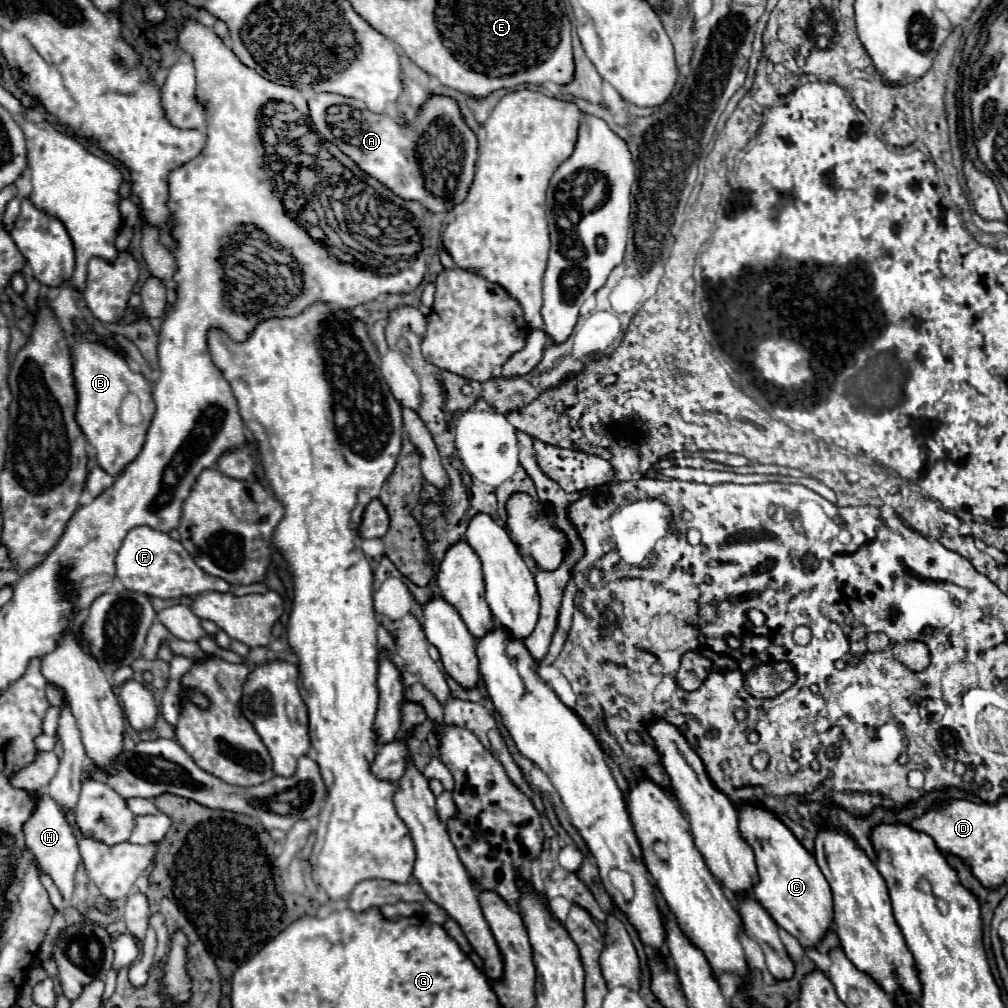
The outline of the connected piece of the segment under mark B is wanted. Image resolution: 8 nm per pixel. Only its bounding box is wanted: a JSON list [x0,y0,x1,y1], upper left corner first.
[74,337,154,477]

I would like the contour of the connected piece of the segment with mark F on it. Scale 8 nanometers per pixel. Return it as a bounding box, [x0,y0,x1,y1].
[116,525,230,599]

